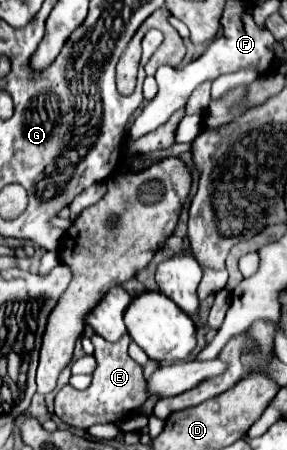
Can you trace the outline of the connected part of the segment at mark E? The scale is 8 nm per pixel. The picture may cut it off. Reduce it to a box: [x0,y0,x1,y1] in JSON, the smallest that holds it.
[55,335,149,429]

